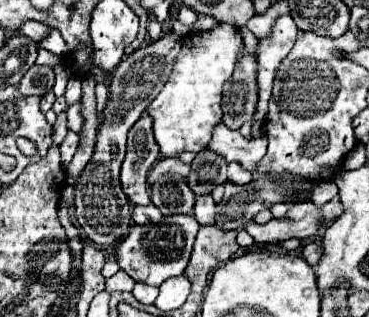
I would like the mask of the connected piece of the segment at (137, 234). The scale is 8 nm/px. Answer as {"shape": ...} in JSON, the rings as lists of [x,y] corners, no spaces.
{"shape":[[[194,213],[162,217],[158,223],[134,225],[130,233],[114,247],[116,259],[122,271],[126,271],[136,283],[162,285],[166,279],[182,275],[192,253],[192,245],[198,233],[198,221]]]}

